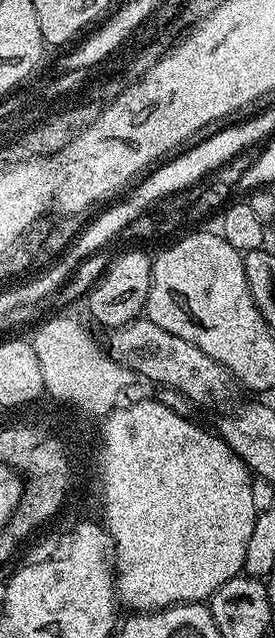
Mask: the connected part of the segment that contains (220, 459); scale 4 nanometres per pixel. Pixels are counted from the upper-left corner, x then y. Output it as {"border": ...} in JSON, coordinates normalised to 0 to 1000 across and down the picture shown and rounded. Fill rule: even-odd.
{"border":[[[578,625],[553,633],[513,636],[440,646],[429,639],[393,652],[400,661],[389,669],[389,683],[378,687],[378,749],[382,770],[393,781],[393,815],[407,823],[407,832],[393,835],[404,857],[415,861],[415,908],[422,912],[422,931],[440,948],[451,947],[484,961],[578,959],[589,953],[622,953],[633,947],[705,947],[753,942],[811,918],[822,911],[876,901],[887,878],[902,873],[909,856],[909,837],[924,837],[931,810],[938,807],[924,793],[920,741],[822,699],[822,693],[800,688],[782,676],[753,677],[713,665],[695,665],[684,652],[651,652],[633,643],[618,643]]]}

